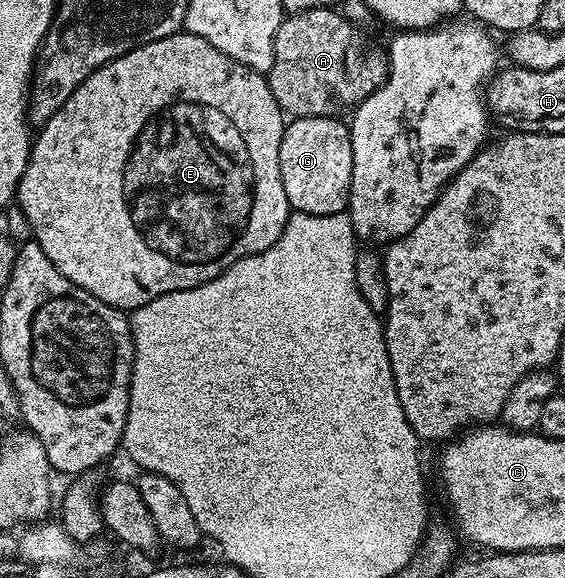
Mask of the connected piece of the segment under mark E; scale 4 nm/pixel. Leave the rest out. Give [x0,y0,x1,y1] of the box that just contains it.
[17,31,293,311]

